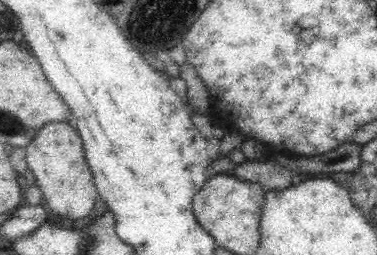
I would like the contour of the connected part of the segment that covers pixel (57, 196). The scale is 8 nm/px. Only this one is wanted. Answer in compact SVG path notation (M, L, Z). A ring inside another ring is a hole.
M50 122L42 126L30 139L25 161L34 173L33 183L38 186L54 216L70 220L70 224L93 212L98 191L94 187L94 177L85 159L83 142L71 122Z

